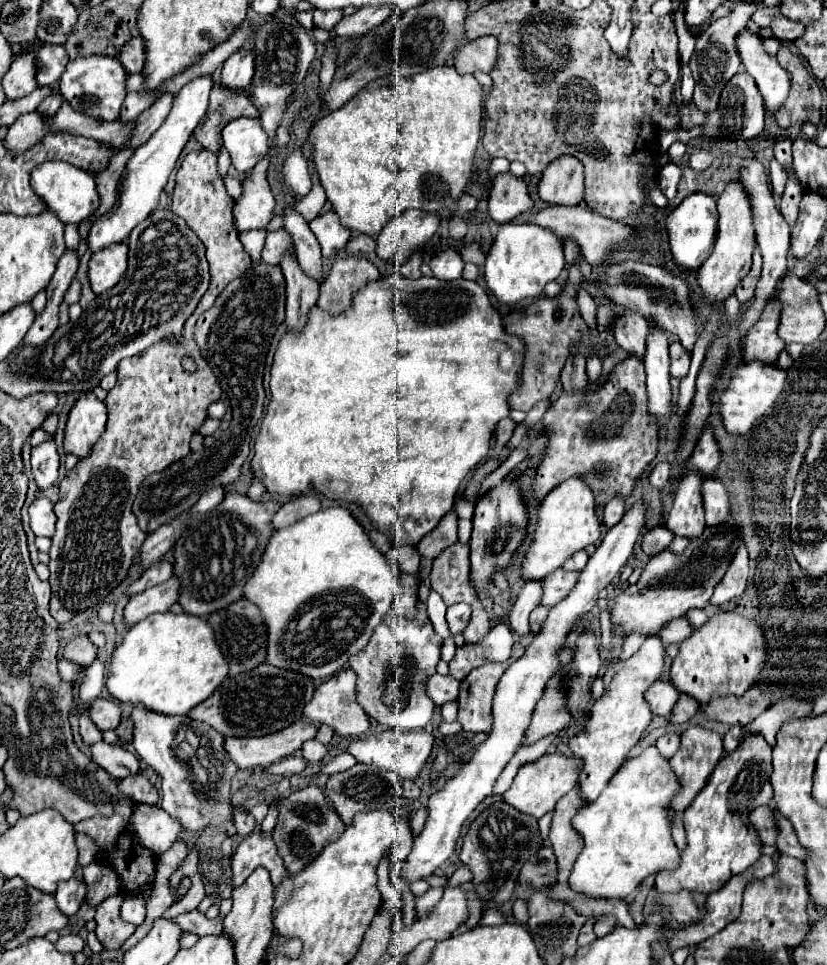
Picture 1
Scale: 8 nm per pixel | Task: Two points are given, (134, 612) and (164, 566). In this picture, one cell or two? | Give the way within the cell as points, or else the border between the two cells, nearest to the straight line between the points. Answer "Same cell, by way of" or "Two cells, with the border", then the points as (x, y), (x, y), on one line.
Two cells, with the border (130, 597), (131, 595), (140, 593), (141, 591), (148, 589), (149, 587), (154, 587), (155, 585), (164, 583), (166, 580), (169, 580), (174, 574)

